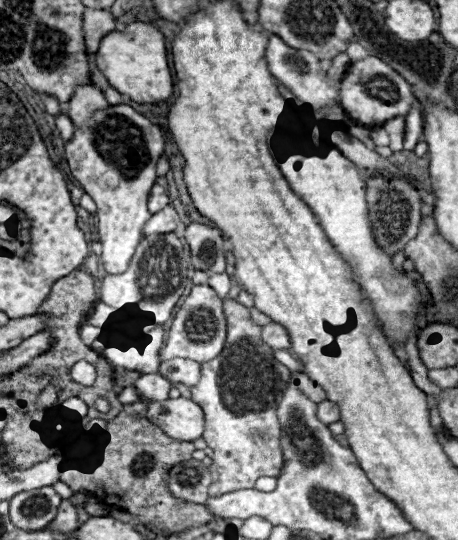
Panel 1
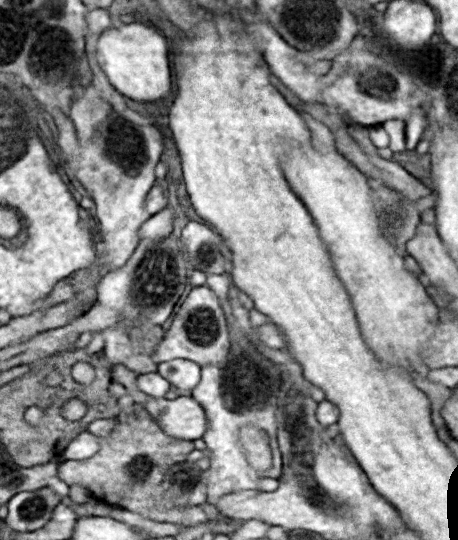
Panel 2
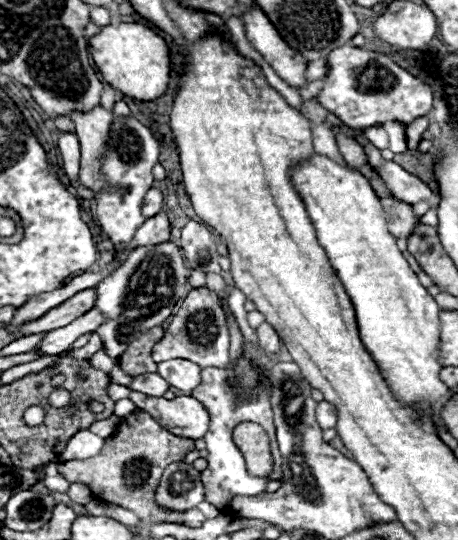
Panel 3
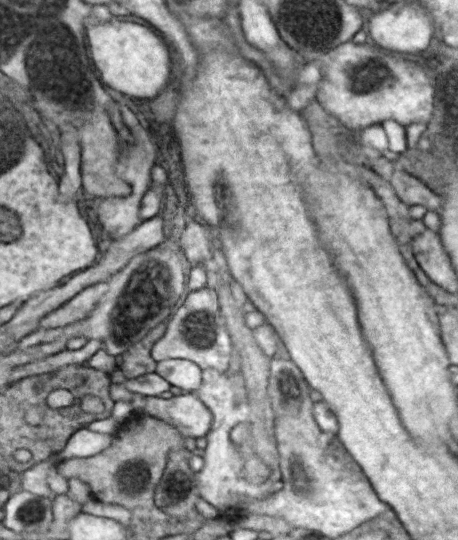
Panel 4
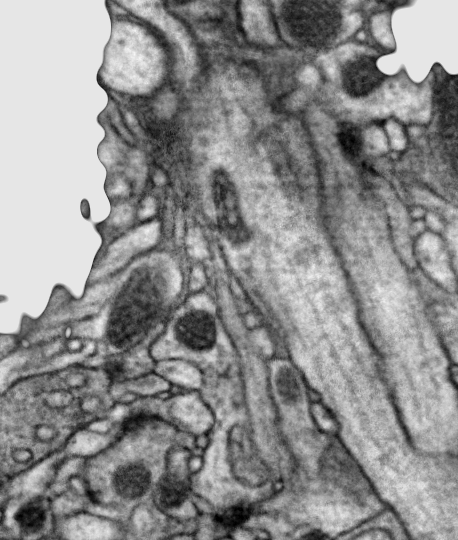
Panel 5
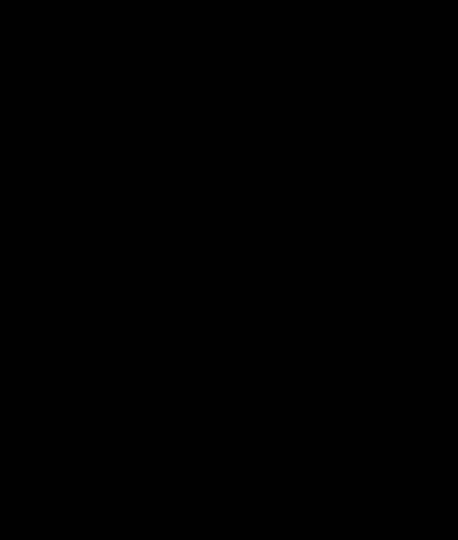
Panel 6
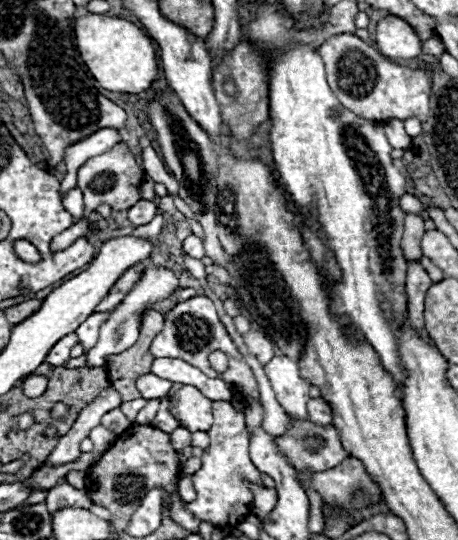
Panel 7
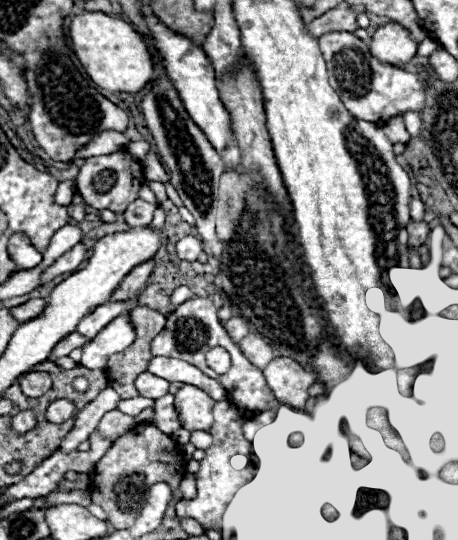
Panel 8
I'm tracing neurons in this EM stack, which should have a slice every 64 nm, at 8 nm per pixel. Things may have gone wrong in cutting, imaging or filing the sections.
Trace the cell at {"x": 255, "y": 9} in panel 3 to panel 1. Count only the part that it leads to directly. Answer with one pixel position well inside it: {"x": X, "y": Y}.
{"x": 301, "y": 72}

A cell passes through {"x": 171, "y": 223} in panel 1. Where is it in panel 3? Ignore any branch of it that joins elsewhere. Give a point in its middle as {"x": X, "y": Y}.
{"x": 156, "y": 230}

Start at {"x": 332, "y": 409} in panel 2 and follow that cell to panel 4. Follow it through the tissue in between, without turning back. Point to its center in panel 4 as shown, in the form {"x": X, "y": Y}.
{"x": 323, "y": 416}

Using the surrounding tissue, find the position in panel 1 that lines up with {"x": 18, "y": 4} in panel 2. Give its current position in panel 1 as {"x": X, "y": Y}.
{"x": 18, "y": 4}

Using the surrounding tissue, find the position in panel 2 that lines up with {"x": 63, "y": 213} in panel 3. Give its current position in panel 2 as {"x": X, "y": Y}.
{"x": 63, "y": 213}

